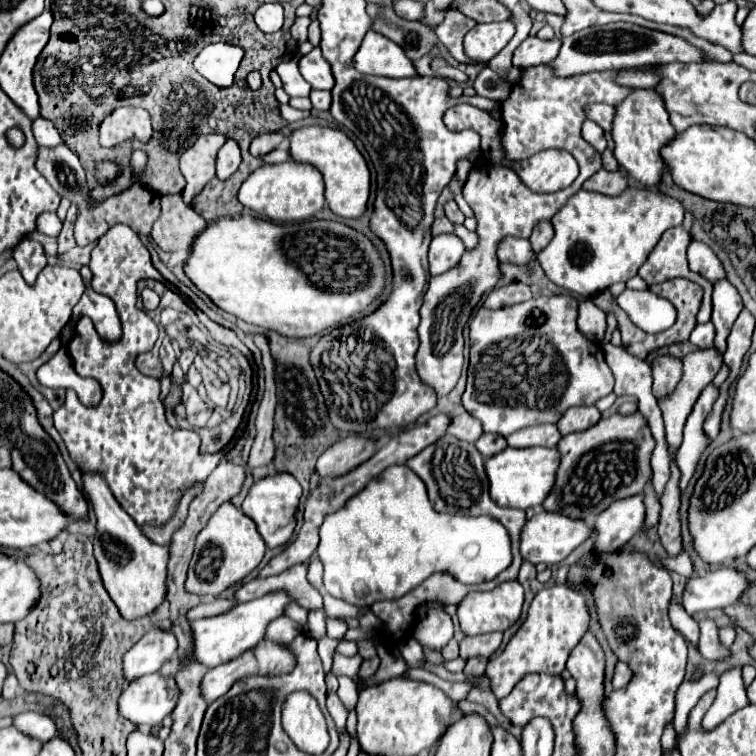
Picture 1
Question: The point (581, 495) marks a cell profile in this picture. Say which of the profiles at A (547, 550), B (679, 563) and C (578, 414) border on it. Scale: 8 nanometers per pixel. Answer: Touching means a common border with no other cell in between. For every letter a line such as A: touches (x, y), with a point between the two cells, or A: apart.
A: touches (567, 516)
B: apart
C: touches (585, 429)

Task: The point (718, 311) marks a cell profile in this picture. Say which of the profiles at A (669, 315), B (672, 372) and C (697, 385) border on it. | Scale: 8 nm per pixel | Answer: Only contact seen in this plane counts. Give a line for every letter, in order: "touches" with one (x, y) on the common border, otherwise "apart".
A: apart
B: apart
C: touches (717, 349)

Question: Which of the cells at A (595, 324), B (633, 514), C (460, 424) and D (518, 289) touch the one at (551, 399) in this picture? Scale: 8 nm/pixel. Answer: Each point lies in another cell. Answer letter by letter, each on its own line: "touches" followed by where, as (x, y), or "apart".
A: touches (582, 329)
B: apart
C: touches (476, 418)
D: touches (522, 302)

